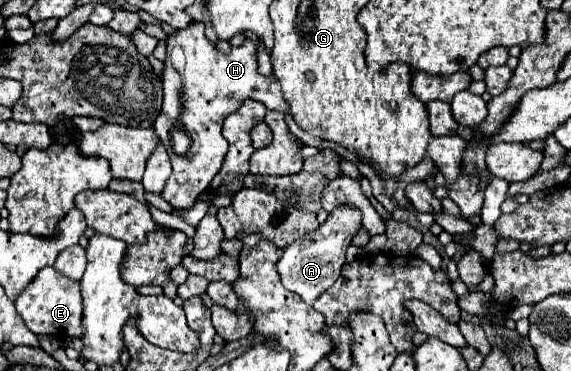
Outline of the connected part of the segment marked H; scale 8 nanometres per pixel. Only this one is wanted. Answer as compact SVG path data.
M191 23L187 29L177 31L175 35L169 35L167 39L167 61L165 61L165 69L163 69L163 109L155 121L155 131L159 135L159 139L163 141L169 157L171 157L171 165L173 165L173 173L167 179L167 185L161 193L161 197L171 203L171 207L175 211L187 211L195 205L197 197L209 189L213 177L217 175L217 171L221 169L223 157L227 153L227 141L221 135L221 127L227 115L235 113L241 103L245 99L255 99L261 101L267 109L275 109L281 113L289 113L289 105L283 101L281 97L281 89L279 83L273 75L261 75L257 71L257 57L255 57L255 43L253 41L245 41L239 47L231 47L227 41L217 41L211 43L205 37L205 25L203 23Z

